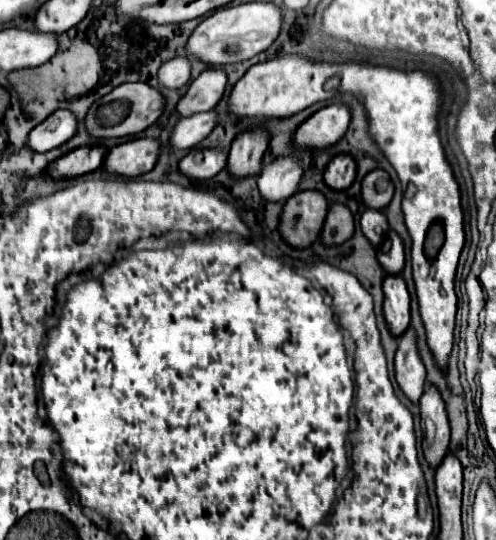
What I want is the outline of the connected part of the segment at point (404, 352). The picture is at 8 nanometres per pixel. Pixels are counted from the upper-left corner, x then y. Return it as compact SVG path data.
M408 329L398 339L398 351L396 351L396 383L400 385L402 393L418 405L420 395L424 393L426 383L426 369L422 365L422 359L416 351L416 335L412 329Z

